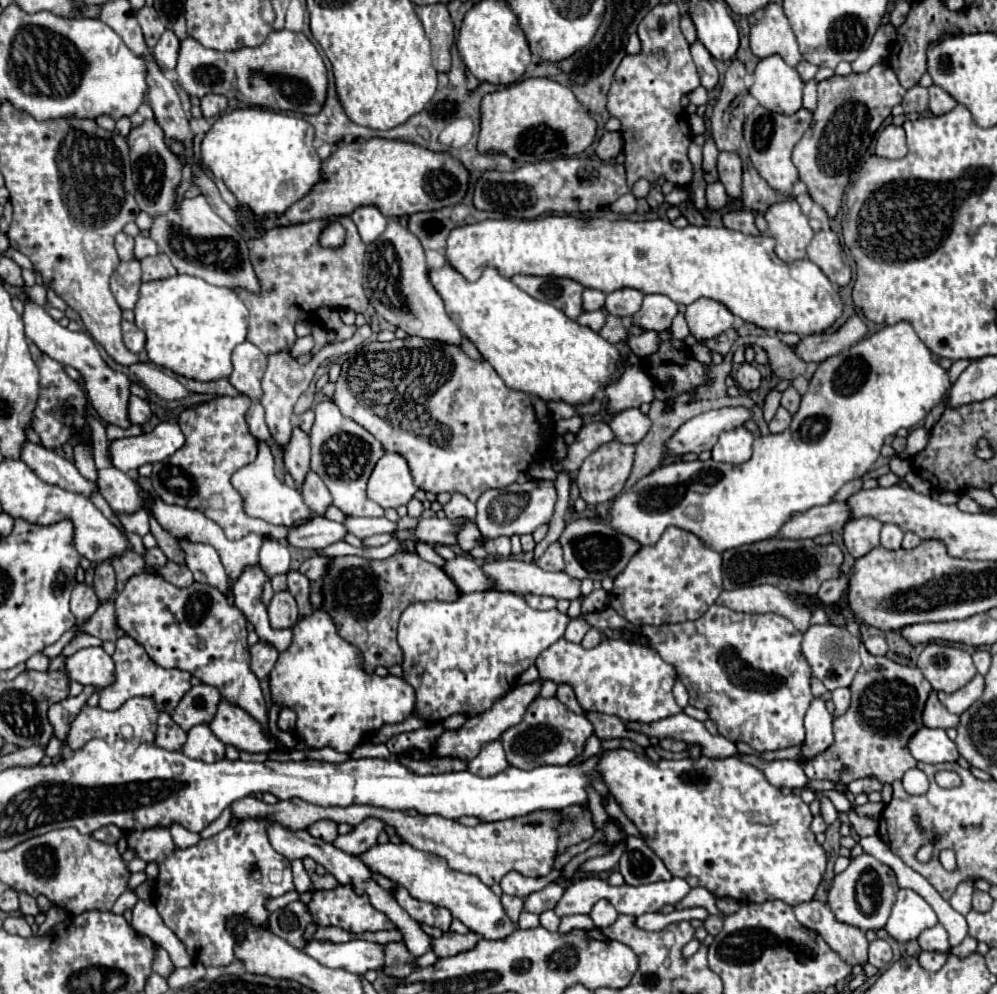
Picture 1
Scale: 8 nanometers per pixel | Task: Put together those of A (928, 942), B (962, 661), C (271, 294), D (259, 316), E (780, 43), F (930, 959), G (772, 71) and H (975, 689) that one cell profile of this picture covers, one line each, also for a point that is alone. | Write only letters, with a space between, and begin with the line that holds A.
A
B
C D
E
F
G
H

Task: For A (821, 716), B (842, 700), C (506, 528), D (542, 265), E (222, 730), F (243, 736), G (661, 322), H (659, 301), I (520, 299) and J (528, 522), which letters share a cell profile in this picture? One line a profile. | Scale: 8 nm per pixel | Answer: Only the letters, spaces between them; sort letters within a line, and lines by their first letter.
A
B
C J
D
E F
G H
I

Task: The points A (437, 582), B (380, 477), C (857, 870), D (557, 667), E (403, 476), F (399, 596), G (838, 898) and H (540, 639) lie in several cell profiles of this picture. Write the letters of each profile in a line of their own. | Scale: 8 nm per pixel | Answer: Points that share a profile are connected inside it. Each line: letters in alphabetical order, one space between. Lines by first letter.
A F
B E
C G
D
H

